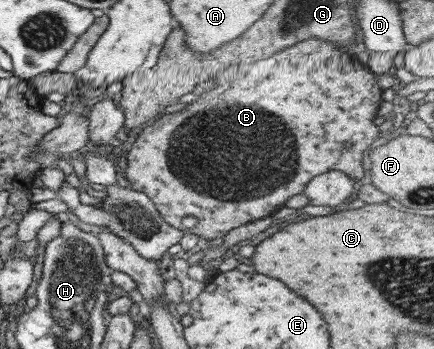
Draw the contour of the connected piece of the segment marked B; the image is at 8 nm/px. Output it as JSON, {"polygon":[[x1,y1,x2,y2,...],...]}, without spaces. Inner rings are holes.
{"polygon":[[306,38,306,40,284,48,282,52,276,52,274,56,264,58,262,62,252,62,252,64,240,62,228,66,228,68,222,68,214,77,212,80,216,83,216,87,199,94,195,101,188,103,182,110,162,114,162,118,158,118,158,122,152,122,150,126,142,127,142,130,132,137,130,149,124,154,126,169,120,172,124,172,126,178,120,179,120,182,136,192,145,194,153,202,164,222,185,231,182,218,190,216,190,218,196,218,196,224,188,229,189,232,208,240,218,239,218,236,224,236,226,232,232,231,242,224,272,215,280,209,280,206,283,206,290,196,300,194,308,180,312,180,314,176,320,176,324,172,338,170,349,175,356,185,360,184,358,181,364,176,362,156,374,139,381,135,378,132,378,125,373,124,372,120,376,117,376,108,383,96,382,90,376,85,375,75,368,70,363,57,348,55,338,47,336,42,326,42,320,38]]}

